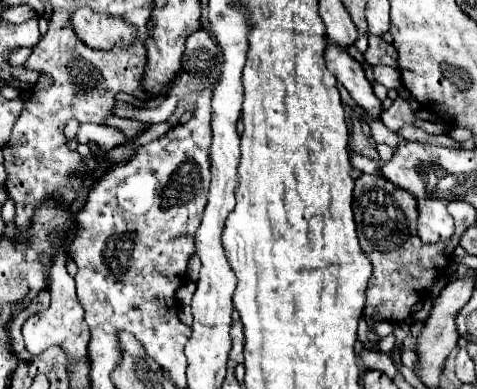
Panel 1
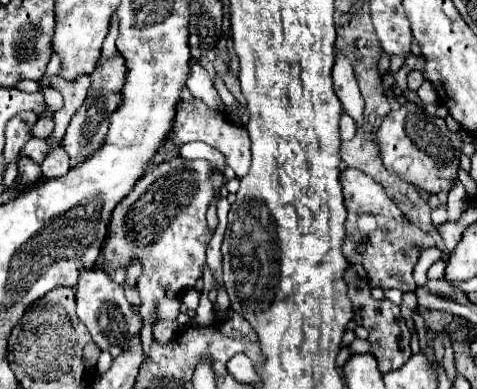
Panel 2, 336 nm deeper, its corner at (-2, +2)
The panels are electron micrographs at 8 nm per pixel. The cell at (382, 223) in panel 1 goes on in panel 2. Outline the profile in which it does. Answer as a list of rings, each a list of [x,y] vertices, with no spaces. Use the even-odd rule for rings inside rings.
[[[344,169],[340,173],[340,183],[344,189],[344,203],[348,209],[346,239],[342,245],[348,263],[360,263],[366,269],[370,287],[400,289],[402,293],[416,291],[412,269],[418,263],[422,249],[436,245],[432,235],[424,233],[422,229],[416,229],[416,225],[406,221],[396,203],[386,195],[384,187],[378,181],[372,181],[372,177],[368,177],[366,173],[360,173],[358,169]],[[362,215],[370,215],[376,221],[376,225],[372,223],[370,227],[360,229],[358,217]]]

